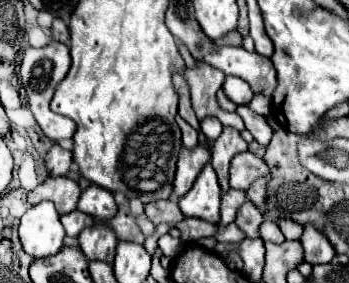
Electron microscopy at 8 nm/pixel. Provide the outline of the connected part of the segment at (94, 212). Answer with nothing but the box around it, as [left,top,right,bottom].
[77,184,117,220]

